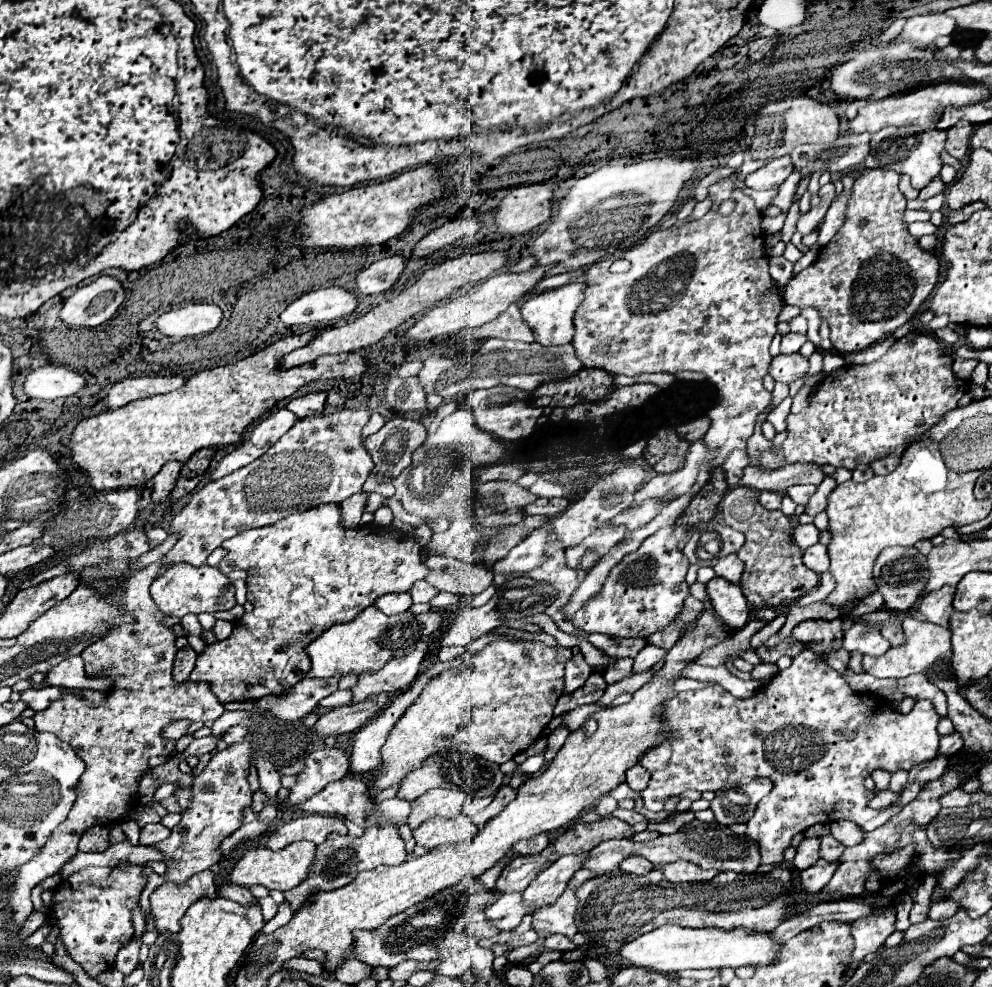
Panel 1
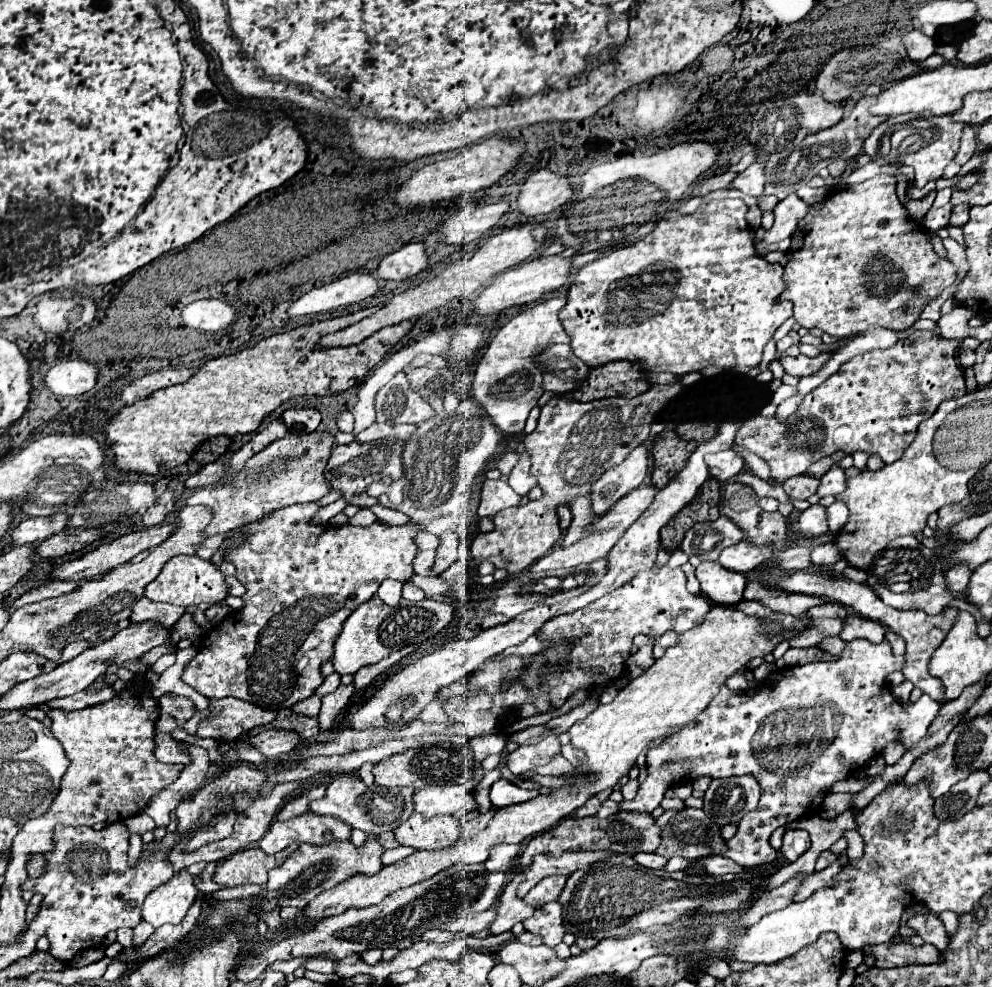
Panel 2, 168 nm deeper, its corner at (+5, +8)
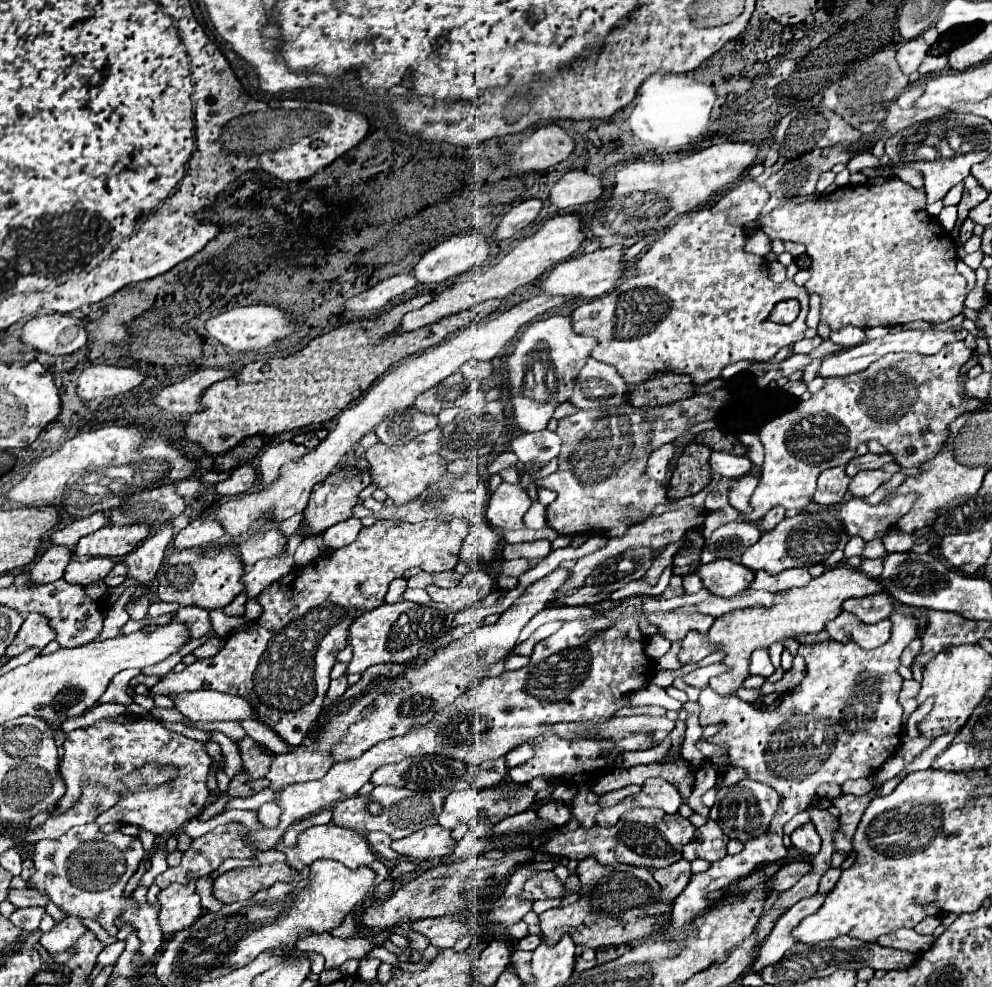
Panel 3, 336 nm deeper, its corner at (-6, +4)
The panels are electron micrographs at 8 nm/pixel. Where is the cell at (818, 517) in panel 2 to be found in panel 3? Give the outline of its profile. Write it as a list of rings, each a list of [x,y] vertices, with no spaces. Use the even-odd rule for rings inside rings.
[[[898,496],[888,504],[870,506],[860,498],[852,498],[838,508],[838,520],[846,534],[862,536],[866,542],[882,538],[888,528],[910,510],[914,496]]]

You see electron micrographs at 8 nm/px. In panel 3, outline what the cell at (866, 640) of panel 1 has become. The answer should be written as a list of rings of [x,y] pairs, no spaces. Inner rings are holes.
[[[842,612],[828,622],[825,630],[833,640],[841,643],[856,642],[862,648],[878,648],[890,638],[892,622],[880,620],[878,624],[865,624],[853,614]]]

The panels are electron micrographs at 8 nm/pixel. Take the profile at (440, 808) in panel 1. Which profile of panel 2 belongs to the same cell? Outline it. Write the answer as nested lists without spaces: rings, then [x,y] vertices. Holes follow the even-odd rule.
[[[459,784],[427,786],[415,792],[413,802],[415,802],[415,812],[429,818],[441,816],[441,814],[457,814],[457,812],[469,814],[479,808],[475,802],[475,796]]]

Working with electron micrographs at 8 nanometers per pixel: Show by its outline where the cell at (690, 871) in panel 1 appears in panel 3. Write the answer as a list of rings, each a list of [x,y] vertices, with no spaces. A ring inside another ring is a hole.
[[[792,862],[792,864],[784,864],[770,880],[766,880],[766,886],[774,892],[782,892],[792,888],[806,872],[810,870],[808,862]]]

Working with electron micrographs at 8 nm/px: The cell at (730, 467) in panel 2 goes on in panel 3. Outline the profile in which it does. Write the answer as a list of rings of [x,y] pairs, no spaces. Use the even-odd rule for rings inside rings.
[[[712,452],[710,468],[712,468],[712,472],[716,472],[724,478],[736,480],[736,478],[742,478],[744,474],[750,472],[752,462],[746,456],[734,456],[728,452]]]

